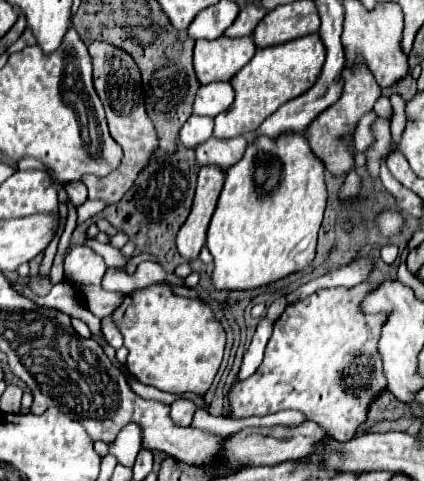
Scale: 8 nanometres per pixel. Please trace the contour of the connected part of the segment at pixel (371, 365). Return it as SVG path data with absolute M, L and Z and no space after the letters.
M361 283L355 287L333 287L333 289L319 289L307 299L287 305L283 315L273 325L273 335L265 349L265 359L259 369L243 379L237 381L229 393L231 415L233 417L251 417L251 415L269 415L281 409L297 409L309 421L315 421L321 429L333 435L337 441L349 441L357 425L365 421L369 401L387 387L383 365L377 353L377 339L379 329L383 325L383 315L363 315L359 313L361 299L375 289L373 283Z

